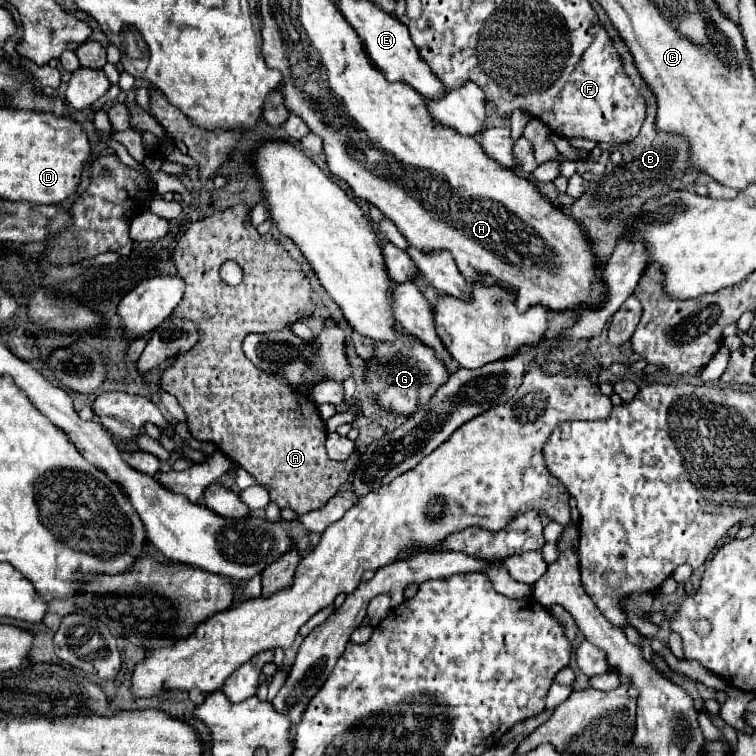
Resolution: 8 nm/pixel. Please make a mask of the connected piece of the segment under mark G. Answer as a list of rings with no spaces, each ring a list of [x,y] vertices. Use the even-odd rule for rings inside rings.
[[[398,334],[394,342],[376,344],[376,360],[366,362],[366,380],[376,396],[376,400],[394,410],[396,414],[414,414],[420,404],[426,404],[430,396],[448,380],[446,366],[438,360],[436,352],[416,338]]]

